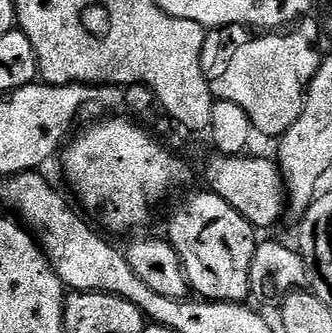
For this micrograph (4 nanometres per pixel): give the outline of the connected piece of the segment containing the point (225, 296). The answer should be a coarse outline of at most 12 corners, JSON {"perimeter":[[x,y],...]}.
{"perimeter":[[214,192],[165,235],[203,300],[246,302],[256,229]]}

